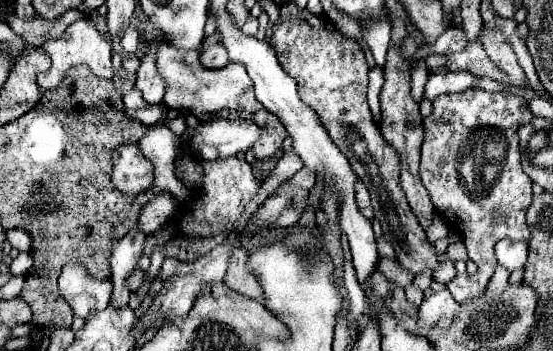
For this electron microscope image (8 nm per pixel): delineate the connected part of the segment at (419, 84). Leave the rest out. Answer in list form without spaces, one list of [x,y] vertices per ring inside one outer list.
[[[418,61],[416,67],[412,69],[412,99],[416,103],[422,103],[422,99],[424,99],[426,81],[428,81],[428,69],[426,69],[424,61]]]

